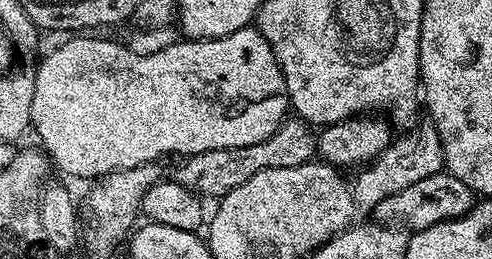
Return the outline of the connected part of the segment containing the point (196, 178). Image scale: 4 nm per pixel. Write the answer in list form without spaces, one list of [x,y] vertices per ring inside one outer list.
[[[300,118],[286,119],[263,142],[255,142],[255,146],[239,146],[223,150],[207,150],[203,154],[186,156],[180,161],[171,179],[179,186],[187,186],[187,190],[197,193],[202,198],[226,196],[235,186],[243,186],[247,178],[259,174],[259,170],[280,170],[282,166],[299,166],[308,164],[314,159],[317,151],[315,132],[306,121]]]

